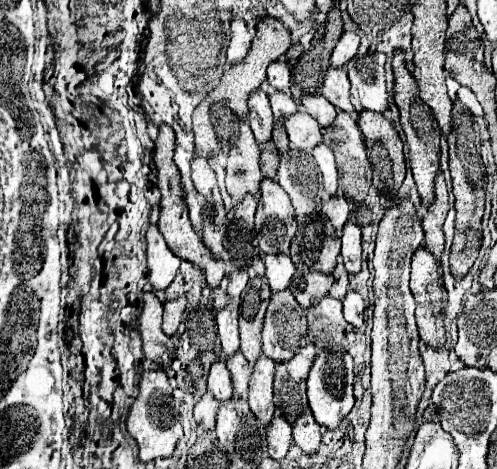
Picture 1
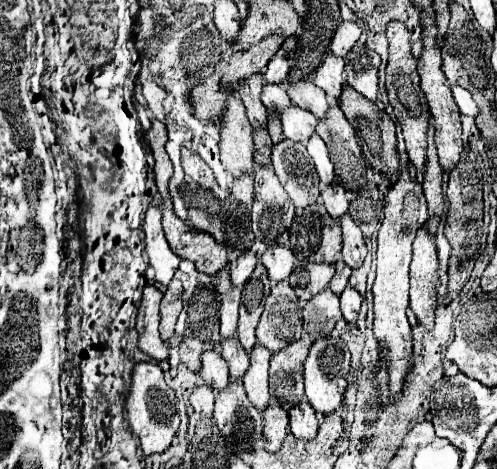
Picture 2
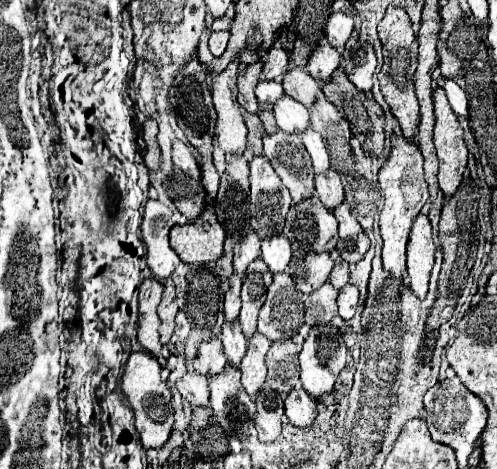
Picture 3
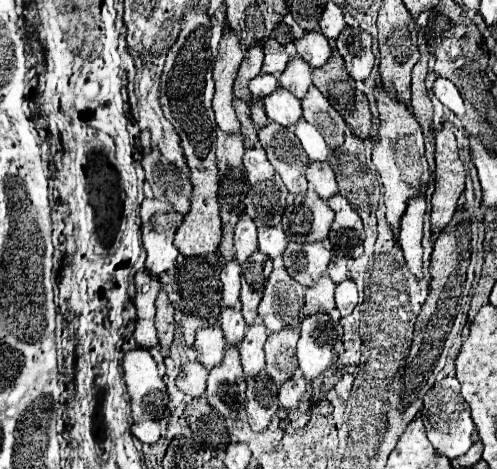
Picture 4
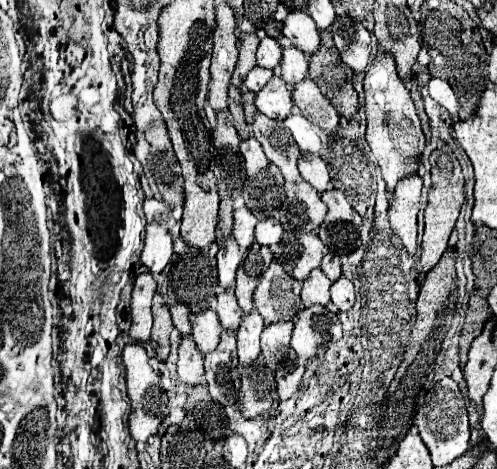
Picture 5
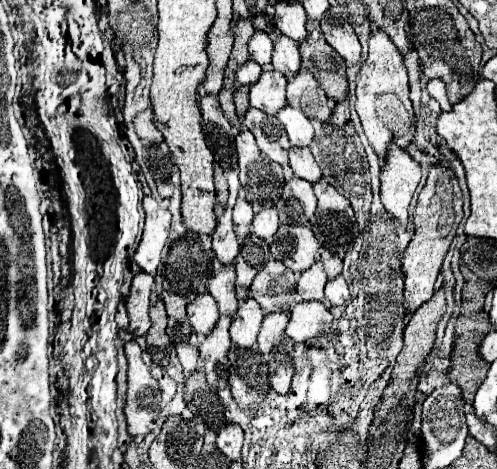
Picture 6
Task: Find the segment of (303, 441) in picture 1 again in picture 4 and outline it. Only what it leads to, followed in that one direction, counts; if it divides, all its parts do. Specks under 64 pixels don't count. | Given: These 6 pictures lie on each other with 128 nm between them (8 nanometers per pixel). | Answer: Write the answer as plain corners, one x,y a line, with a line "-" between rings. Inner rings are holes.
296,372
288,382
282,384
282,388
278,392
280,406
286,410
296,410
304,392
306,392
306,380
304,380
304,376
300,376
300,372

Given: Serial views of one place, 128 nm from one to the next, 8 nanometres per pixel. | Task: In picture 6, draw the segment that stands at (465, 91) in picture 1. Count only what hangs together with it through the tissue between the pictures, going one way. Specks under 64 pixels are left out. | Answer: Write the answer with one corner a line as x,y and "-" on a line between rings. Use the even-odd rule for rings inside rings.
438,78
430,80
428,82
428,94
442,106
444,112
448,112
448,108
452,108
452,104
450,104
450,100
446,96
446,84
442,80
438,80

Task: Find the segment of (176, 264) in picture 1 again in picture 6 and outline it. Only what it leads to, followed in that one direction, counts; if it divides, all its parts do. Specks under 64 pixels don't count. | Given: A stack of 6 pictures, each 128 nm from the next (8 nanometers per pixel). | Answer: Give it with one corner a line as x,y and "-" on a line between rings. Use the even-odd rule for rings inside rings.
144,196
142,200
146,210
146,226
140,240
140,246
134,254
134,262
148,274
156,274
166,248
170,244
170,210
162,208
152,196

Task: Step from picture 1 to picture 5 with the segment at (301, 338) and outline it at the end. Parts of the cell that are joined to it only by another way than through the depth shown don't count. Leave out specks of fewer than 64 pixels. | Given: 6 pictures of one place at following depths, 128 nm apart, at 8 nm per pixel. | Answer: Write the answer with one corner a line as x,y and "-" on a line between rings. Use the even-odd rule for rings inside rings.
272,262
254,292
254,306
268,324
296,322
298,312
304,308
300,288
298,280
292,280
278,262

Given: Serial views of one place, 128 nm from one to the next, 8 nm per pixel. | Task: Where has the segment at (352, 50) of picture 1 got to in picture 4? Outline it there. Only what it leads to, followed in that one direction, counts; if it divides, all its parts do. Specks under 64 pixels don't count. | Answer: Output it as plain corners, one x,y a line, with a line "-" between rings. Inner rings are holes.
328,2
324,12
322,12
322,18
320,18
320,30
322,30
322,34
330,42
334,42
344,28
346,28
346,22
344,22
342,10
334,2

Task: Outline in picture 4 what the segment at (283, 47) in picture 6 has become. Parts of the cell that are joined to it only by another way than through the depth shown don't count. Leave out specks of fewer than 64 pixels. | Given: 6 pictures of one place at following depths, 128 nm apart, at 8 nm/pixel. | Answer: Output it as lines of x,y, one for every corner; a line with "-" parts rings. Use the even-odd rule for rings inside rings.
294,58
288,62
286,70
280,76
280,86
292,92
296,98
304,98
312,84
312,70
302,58

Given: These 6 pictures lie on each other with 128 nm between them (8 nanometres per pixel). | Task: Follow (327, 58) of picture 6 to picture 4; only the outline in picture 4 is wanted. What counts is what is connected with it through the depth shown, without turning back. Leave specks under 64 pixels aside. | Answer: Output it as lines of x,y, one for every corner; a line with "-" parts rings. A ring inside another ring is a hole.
334,48
334,54
332,54
332,60
328,60
328,64
324,68
312,72
312,82
330,100
330,104
344,116
346,124
352,126
354,136
358,136
358,138
372,138
370,130
372,130
374,122
372,122
372,112
370,112
370,106
368,106
368,98
366,98
364,92
360,92
356,88
354,80
348,76
348,72
344,68
344,60
336,52
336,48

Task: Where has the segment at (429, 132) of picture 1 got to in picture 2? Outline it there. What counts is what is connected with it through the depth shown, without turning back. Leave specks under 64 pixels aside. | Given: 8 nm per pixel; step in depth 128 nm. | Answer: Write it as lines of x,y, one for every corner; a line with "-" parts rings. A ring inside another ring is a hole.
390,22
386,28
386,34
390,42
390,56
388,56
388,68
386,68
388,100
402,126
406,150
408,150
412,166
418,172
426,172
426,132
430,124
430,110
428,110
424,94
420,92
420,76
416,72
416,58
410,52
410,34
402,22

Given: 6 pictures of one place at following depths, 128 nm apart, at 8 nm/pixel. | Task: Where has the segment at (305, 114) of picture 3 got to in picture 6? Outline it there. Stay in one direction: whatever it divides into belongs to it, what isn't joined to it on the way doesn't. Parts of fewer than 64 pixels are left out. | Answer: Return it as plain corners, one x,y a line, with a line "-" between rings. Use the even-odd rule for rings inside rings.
264,70
260,80
250,88
250,104
266,114
278,114
286,106
286,78
276,70

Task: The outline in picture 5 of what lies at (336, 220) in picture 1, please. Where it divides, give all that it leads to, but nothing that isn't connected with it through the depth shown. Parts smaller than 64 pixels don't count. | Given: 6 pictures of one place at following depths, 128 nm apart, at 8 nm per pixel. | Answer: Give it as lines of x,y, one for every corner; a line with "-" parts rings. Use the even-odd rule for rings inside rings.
304,154
298,162
298,170
306,182
310,182
318,192
326,192
330,186
330,174
324,160
318,154

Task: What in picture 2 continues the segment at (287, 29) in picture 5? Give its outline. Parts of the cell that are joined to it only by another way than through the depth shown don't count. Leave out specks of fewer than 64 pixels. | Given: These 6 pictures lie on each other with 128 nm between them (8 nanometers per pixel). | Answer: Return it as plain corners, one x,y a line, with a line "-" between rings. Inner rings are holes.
330,54
322,62
322,66
316,70
314,84
318,88
322,88
330,98
338,100
340,92
344,90
344,84
346,84
346,80
344,80
344,60

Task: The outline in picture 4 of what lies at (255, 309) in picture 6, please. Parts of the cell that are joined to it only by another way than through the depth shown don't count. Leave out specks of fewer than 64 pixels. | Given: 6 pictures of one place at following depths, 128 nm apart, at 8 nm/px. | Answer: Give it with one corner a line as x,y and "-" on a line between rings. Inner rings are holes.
258,318
256,322
258,324
252,324
252,326
246,328
244,342
240,342
240,346
238,346
246,380
256,378
260,374
260,370
266,366
266,362
264,362
264,342
266,342
268,334
266,334
264,324
260,324
262,320

